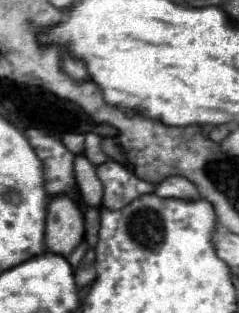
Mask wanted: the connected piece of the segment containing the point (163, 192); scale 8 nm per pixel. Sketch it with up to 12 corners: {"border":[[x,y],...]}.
{"border":[[172,175],[156,183],[158,197],[198,199],[186,177]]}

